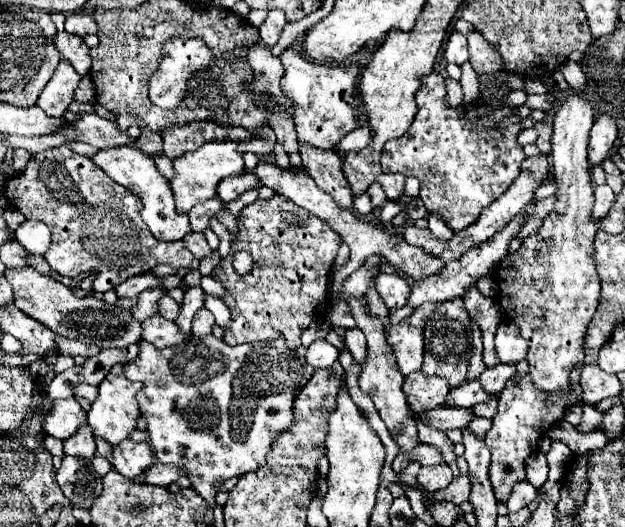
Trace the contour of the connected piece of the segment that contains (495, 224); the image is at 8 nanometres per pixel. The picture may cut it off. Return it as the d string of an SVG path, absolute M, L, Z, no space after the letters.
M546 155L526 157L526 159L522 161L522 171L520 171L518 179L510 185L510 189L508 189L500 199L496 199L490 207L486 207L486 209L482 211L482 215L478 217L476 223L472 223L470 227L466 227L466 229L454 233L454 237L452 237L448 243L436 241L436 239L430 235L428 229L418 229L416 225L406 227L404 239L406 239L408 243L412 243L412 245L418 245L420 249L426 249L426 253L432 253L432 257L440 257L442 261L460 259L468 249L472 249L472 245L480 245L480 243L492 239L500 229L504 229L504 225L508 225L508 221L512 221L512 217L516 217L516 215L518 215L518 213L532 201L534 191L536 191L536 189L542 185L542 181L548 177L548 169L550 169L550 165L548 165Z

